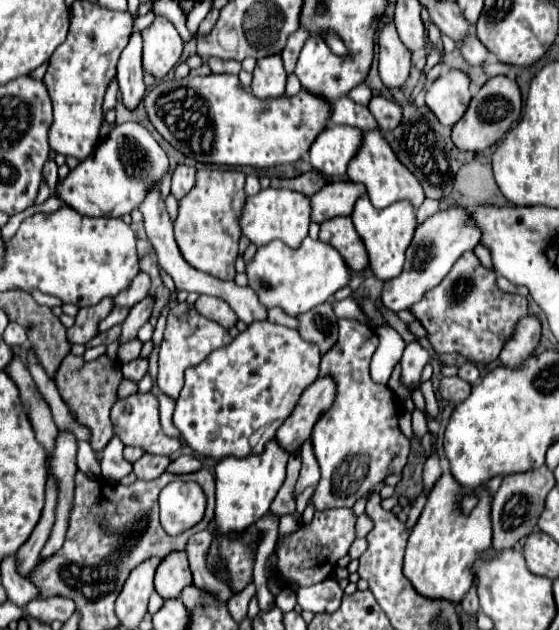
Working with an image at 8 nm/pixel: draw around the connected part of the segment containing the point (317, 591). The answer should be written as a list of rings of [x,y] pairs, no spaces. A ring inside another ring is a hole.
[[[326,579],[316,585],[302,587],[296,593],[298,605],[304,611],[312,611],[312,613],[334,613],[340,607],[342,595],[344,595],[344,591],[340,589],[338,581],[334,581],[334,579]]]

